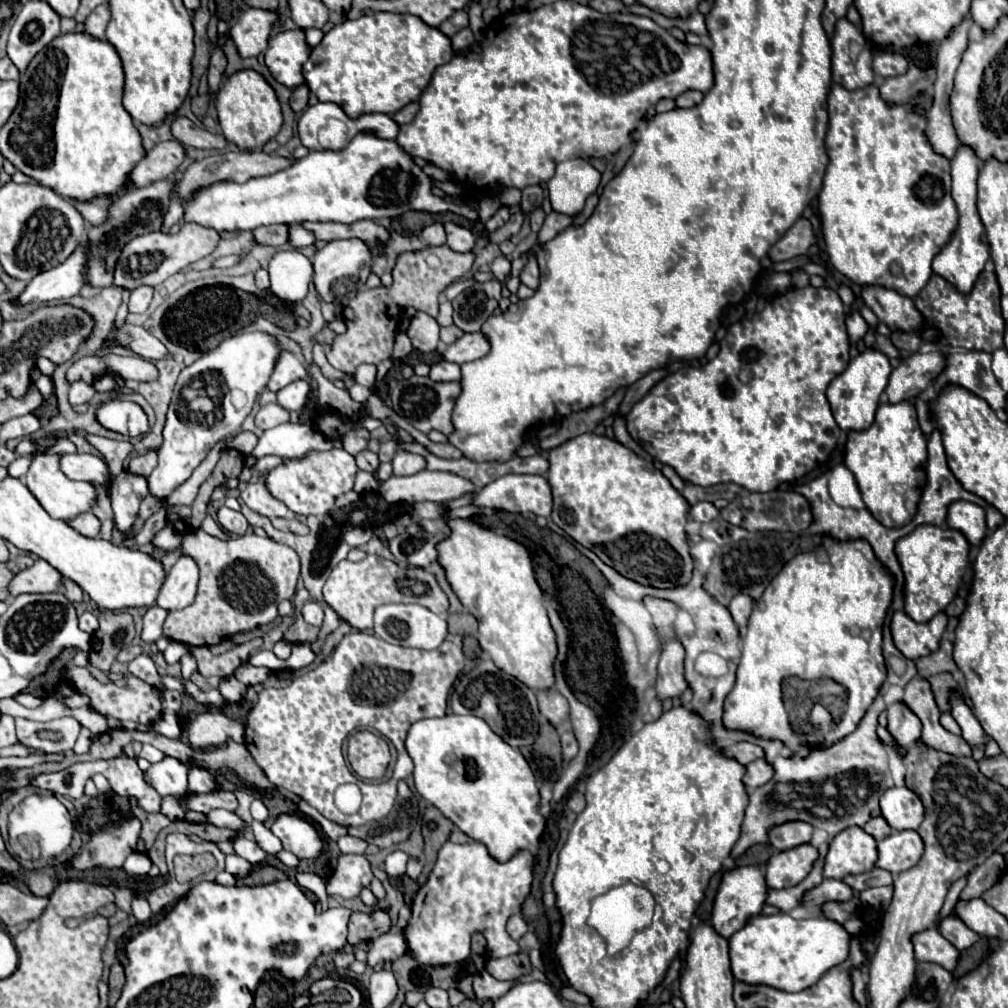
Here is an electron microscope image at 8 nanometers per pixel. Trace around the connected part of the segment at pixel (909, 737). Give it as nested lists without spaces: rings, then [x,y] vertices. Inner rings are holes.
[[[894,703],[888,707],[888,731],[894,735],[894,739],[902,745],[908,747],[910,743],[920,739],[922,723],[920,719],[908,709],[904,703]]]

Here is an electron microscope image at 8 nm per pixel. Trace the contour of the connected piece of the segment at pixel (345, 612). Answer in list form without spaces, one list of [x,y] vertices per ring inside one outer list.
[[[366,555],[358,563],[352,563],[348,559],[340,561],[324,585],[324,599],[334,611],[338,611],[352,627],[360,631],[372,627],[374,609],[384,603],[418,603],[428,607],[434,613],[446,613],[448,609],[448,599],[430,573],[418,567],[410,569],[410,567],[398,565],[378,555]]]

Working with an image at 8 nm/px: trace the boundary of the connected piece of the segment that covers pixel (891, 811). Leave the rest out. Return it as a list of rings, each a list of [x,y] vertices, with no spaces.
[[[892,787],[880,797],[882,817],[892,829],[918,829],[924,819],[924,807],[920,797],[908,787]]]

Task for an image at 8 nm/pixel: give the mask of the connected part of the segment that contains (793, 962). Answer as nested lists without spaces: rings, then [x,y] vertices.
[[[788,913],[754,915],[728,939],[732,975],[742,983],[764,983],[782,991],[812,987],[828,969],[840,965],[850,951],[850,933],[830,919],[796,921]]]

